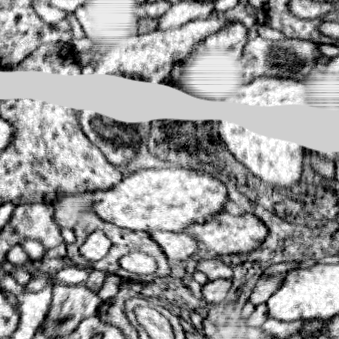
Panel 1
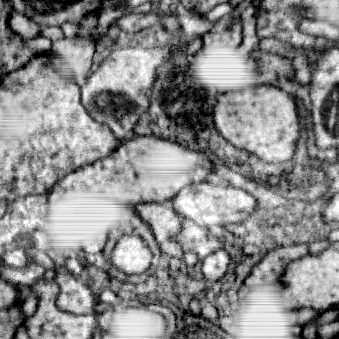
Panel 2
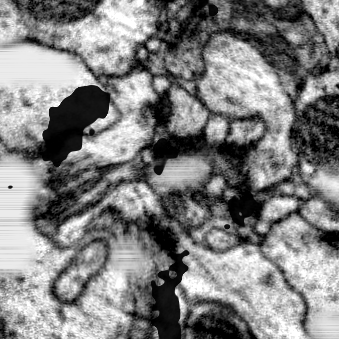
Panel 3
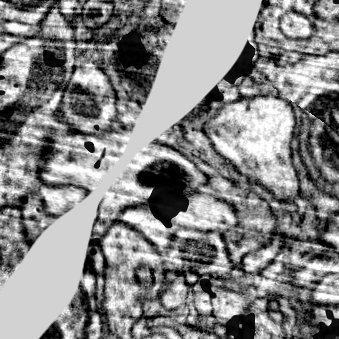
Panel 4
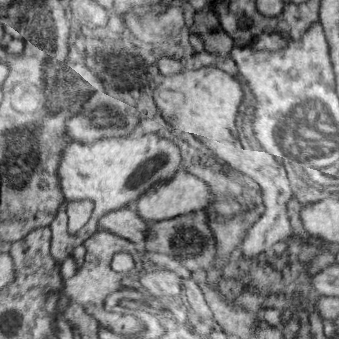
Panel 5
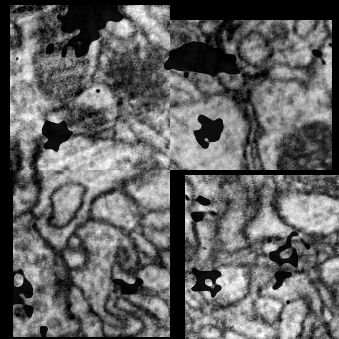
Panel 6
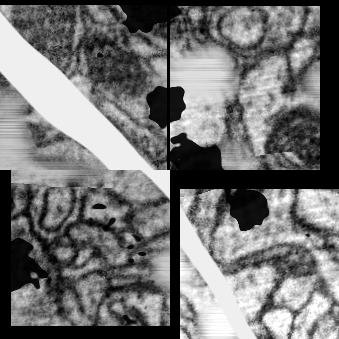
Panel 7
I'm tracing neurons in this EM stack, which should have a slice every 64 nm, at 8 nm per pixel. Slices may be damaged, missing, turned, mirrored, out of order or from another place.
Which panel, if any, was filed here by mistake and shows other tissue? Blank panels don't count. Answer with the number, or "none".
3

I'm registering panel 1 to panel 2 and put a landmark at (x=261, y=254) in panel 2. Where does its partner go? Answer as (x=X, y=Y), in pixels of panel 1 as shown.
(x=265, y=273)

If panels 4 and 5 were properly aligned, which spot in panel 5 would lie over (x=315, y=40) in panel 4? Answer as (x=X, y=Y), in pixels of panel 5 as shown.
(x=293, y=20)

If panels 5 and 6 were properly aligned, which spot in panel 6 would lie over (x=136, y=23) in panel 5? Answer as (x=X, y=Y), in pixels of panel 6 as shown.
(x=168, y=34)

